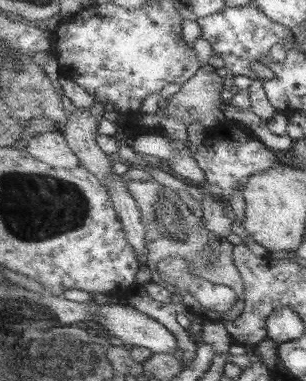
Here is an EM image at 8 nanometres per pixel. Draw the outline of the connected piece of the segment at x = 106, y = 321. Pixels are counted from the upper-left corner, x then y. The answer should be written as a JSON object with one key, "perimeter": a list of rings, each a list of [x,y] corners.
{"perimeter":[[[91,300],[88,303],[99,310],[99,317],[94,321],[109,334],[122,340],[124,345],[149,348],[154,353],[164,354],[173,354],[170,352],[178,348],[176,336],[148,314],[115,302],[100,305]]]}

